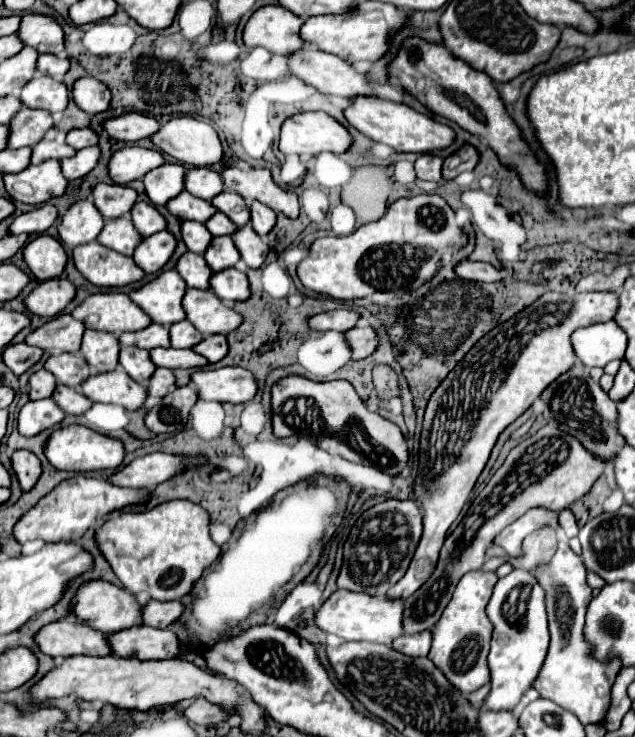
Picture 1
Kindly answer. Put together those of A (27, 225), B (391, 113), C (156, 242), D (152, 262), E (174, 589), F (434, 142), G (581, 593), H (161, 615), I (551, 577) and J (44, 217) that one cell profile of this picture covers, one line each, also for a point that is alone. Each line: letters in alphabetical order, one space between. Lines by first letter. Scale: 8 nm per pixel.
A J
B F
C D
E
G I
H

